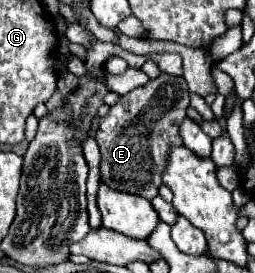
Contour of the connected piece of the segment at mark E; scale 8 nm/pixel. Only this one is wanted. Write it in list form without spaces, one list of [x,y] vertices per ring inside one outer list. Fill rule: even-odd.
[[[161,73],[147,85],[121,95],[119,103],[101,119],[95,135],[101,147],[101,181],[119,191],[143,195],[151,201],[163,183],[161,173],[167,163],[167,147],[171,147],[171,143],[181,143],[179,123],[187,115],[187,107],[189,91],[185,79],[167,73]]]

